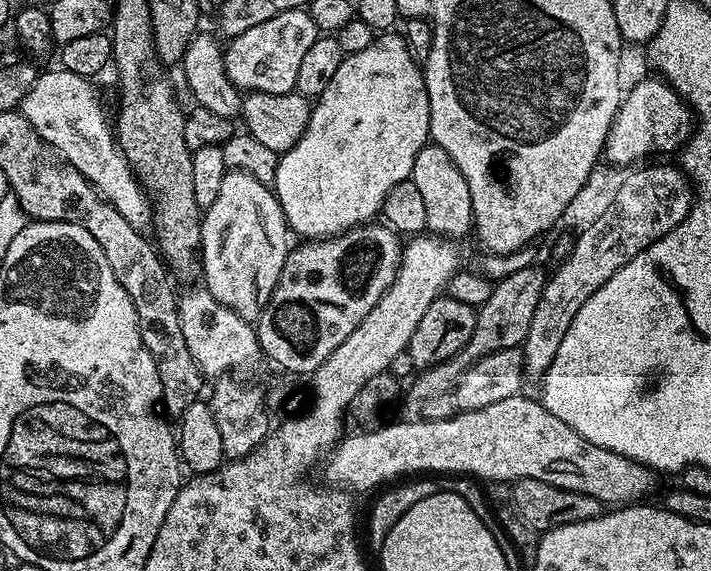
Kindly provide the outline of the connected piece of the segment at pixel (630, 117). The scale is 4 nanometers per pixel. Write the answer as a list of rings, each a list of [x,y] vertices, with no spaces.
[[[655,78],[656,80],[640,80],[632,89],[627,89],[626,99],[621,103],[620,108],[616,111],[616,117],[612,123],[612,128],[608,132],[608,137],[604,143],[603,159],[609,165],[632,166],[643,156],[648,156],[652,151],[656,152],[672,152],[684,147],[688,139],[692,137],[694,131],[694,113],[683,100],[676,89],[671,88],[667,80],[663,78]]]

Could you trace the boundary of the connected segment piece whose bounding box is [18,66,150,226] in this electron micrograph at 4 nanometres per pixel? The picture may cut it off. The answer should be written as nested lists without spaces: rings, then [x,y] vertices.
[[[59,66],[53,67],[53,72],[41,71],[36,77],[34,86],[30,86],[30,94],[20,103],[18,111],[29,120],[30,126],[48,143],[49,147],[58,153],[68,163],[73,164],[86,179],[96,188],[96,191],[112,204],[131,224],[144,226],[150,220],[150,196],[145,185],[136,179],[132,165],[124,157],[120,149],[118,137],[114,131],[113,121],[108,120],[108,112],[96,93],[96,88],[87,76],[70,74]]]

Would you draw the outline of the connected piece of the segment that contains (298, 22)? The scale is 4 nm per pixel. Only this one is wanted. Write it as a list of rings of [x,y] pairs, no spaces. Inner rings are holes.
[[[291,8],[258,26],[250,26],[242,34],[231,37],[224,48],[226,74],[234,86],[249,92],[265,92],[281,96],[293,91],[298,82],[298,70],[302,67],[302,57],[306,50],[314,46],[318,29],[310,14],[304,8]]]

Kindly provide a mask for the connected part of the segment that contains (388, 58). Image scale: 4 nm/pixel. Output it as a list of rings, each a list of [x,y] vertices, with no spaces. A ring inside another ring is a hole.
[[[389,30],[377,35],[373,39],[372,44],[366,46],[366,50],[347,53],[343,62],[338,66],[334,78],[330,78],[330,86],[326,86],[326,90],[322,90],[322,94],[315,97],[314,103],[312,104],[310,122],[306,126],[302,138],[298,138],[298,142],[294,142],[294,146],[290,146],[290,150],[283,152],[277,162],[274,191],[280,203],[280,209],[284,211],[284,217],[286,218],[289,229],[295,235],[297,232],[300,238],[304,240],[323,240],[330,236],[339,236],[347,228],[357,228],[360,224],[375,221],[381,215],[382,205],[394,190],[394,186],[398,186],[403,180],[411,177],[414,158],[418,158],[418,150],[422,150],[425,144],[429,143],[429,130],[430,102],[428,101],[428,91],[424,85],[424,74],[421,65],[410,54],[403,35]]]

